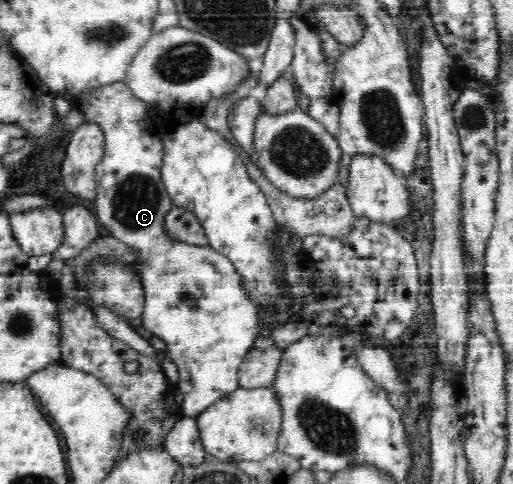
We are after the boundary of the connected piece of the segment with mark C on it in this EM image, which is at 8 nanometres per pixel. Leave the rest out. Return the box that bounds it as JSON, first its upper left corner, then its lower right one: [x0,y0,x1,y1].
[71,83,263,418]

